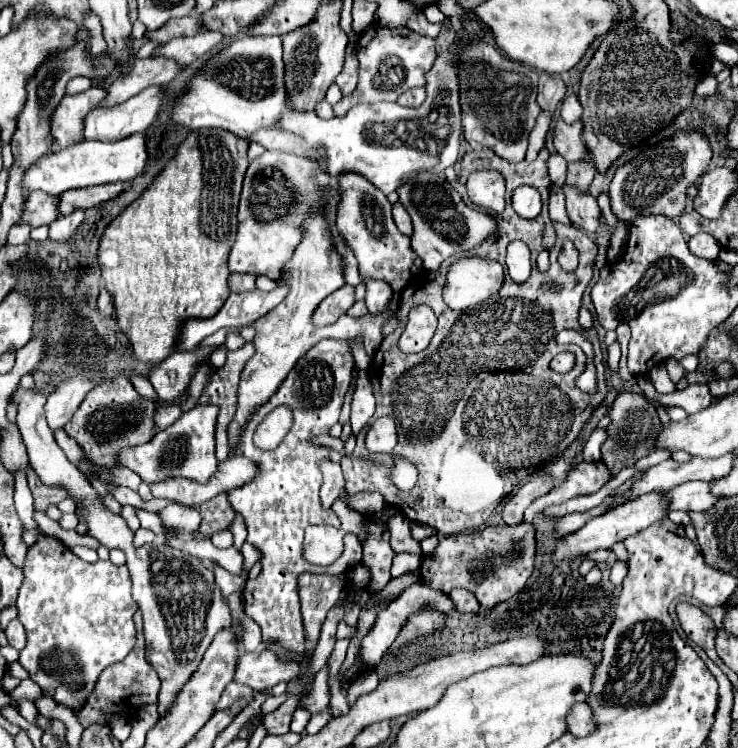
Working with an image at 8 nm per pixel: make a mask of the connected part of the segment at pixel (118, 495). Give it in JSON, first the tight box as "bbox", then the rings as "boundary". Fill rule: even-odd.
{"bbox":[113,487,143,507],"boundary":[[[117,487],[115,495],[113,495],[121,505],[133,505],[133,507],[143,507],[141,497],[137,495],[137,491],[131,491],[127,487]]]}

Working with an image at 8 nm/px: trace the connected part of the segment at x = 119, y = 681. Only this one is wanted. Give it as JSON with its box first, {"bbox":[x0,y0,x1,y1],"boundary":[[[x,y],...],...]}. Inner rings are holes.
{"bbox":[77,611,161,729],"boundary":[[[141,611],[135,613],[135,625],[137,625],[137,643],[131,649],[131,655],[127,655],[121,663],[115,663],[115,665],[107,667],[107,671],[103,671],[103,675],[99,677],[99,683],[95,685],[95,691],[91,693],[91,699],[87,699],[87,707],[83,707],[83,711],[77,713],[77,719],[83,725],[83,729],[87,729],[91,725],[109,725],[107,717],[113,715],[113,713],[125,715],[125,713],[135,711],[141,705],[157,703],[157,693],[159,693],[161,683],[159,683],[159,677],[157,677],[155,669],[145,659],[145,639],[143,639]]]}

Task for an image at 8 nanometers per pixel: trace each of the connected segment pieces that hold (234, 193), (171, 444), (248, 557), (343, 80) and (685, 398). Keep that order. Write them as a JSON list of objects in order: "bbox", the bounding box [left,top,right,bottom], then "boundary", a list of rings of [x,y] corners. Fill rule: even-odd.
[{"bbox":[97,129,249,363],"boundary":[[[223,129],[191,131],[179,143],[175,157],[167,161],[141,197],[125,207],[101,235],[97,253],[101,277],[113,295],[119,327],[133,345],[133,353],[143,363],[161,363],[175,351],[181,321],[189,317],[205,319],[215,315],[231,293],[227,285],[227,257],[237,233],[241,183],[249,165],[247,149],[249,143],[245,139]]]},{"bbox":[123,405,219,483],"boundary":[[[211,405],[185,411],[173,425],[159,431],[155,439],[151,439],[149,443],[139,447],[129,447],[127,451],[123,451],[123,467],[129,467],[131,471],[135,471],[145,483],[157,483],[173,477],[207,483],[209,477],[217,471],[217,459],[215,459],[217,411],[219,409]]]},{"bbox":[241,543,259,571],"boundary":[[[245,543],[245,545],[243,545],[243,549],[241,549],[241,553],[243,553],[243,569],[245,569],[245,571],[249,571],[249,569],[251,569],[251,565],[259,559],[259,551],[255,551],[255,547],[253,547],[253,545]]]},{"bbox":[337,45,359,95],"boundary":[[[351,45],[351,47],[347,47],[343,71],[337,75],[337,85],[341,87],[343,95],[349,95],[355,89],[355,85],[357,85],[357,69],[359,69],[357,49]]]},{"bbox":[659,385,713,415],"boundary":[[[689,385],[683,391],[661,395],[659,401],[665,405],[681,405],[689,415],[693,415],[695,411],[705,409],[713,401],[713,397],[711,397],[707,385]]]}]

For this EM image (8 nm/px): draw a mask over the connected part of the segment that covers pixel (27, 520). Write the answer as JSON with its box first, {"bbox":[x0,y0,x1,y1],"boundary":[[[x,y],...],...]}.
{"bbox":[15,471,37,529],"boundary":[[[15,471],[15,509],[27,529],[37,527],[37,523],[33,521],[33,497],[27,487],[27,477],[23,471]]]}

